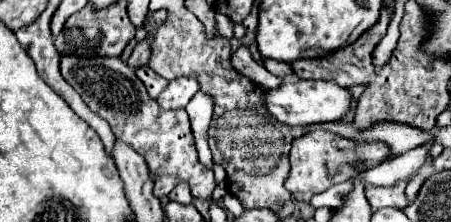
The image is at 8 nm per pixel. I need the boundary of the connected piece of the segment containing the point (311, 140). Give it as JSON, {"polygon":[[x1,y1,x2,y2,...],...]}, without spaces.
{"polygon":[[316,129,308,131,306,135,292,141,290,149,290,177,286,179,284,187,298,199,298,201,310,201,314,195,326,191,328,187,348,181,360,173,360,169,372,169,380,163,390,161,390,147,384,141,366,141,358,143,348,137,340,137,336,133]]}

